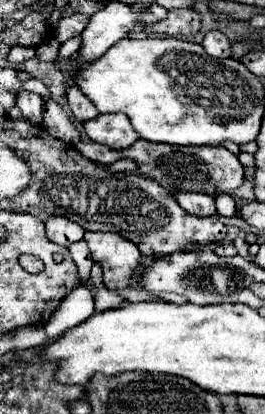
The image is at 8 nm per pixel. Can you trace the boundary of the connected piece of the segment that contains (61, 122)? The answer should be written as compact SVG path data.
M45 101L45 107L43 107L43 127L53 137L63 139L69 145L77 145L79 143L79 131L69 121L65 111L61 111L61 107L57 103L53 103L53 101Z

